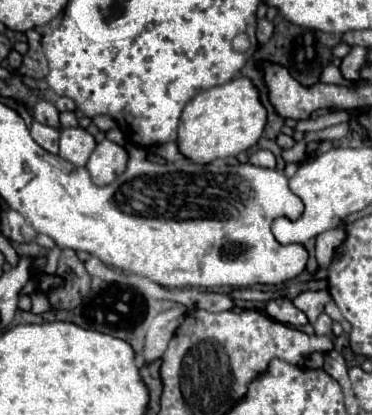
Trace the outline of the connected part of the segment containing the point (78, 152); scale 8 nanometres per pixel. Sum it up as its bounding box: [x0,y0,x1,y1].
[59,128,95,166]

